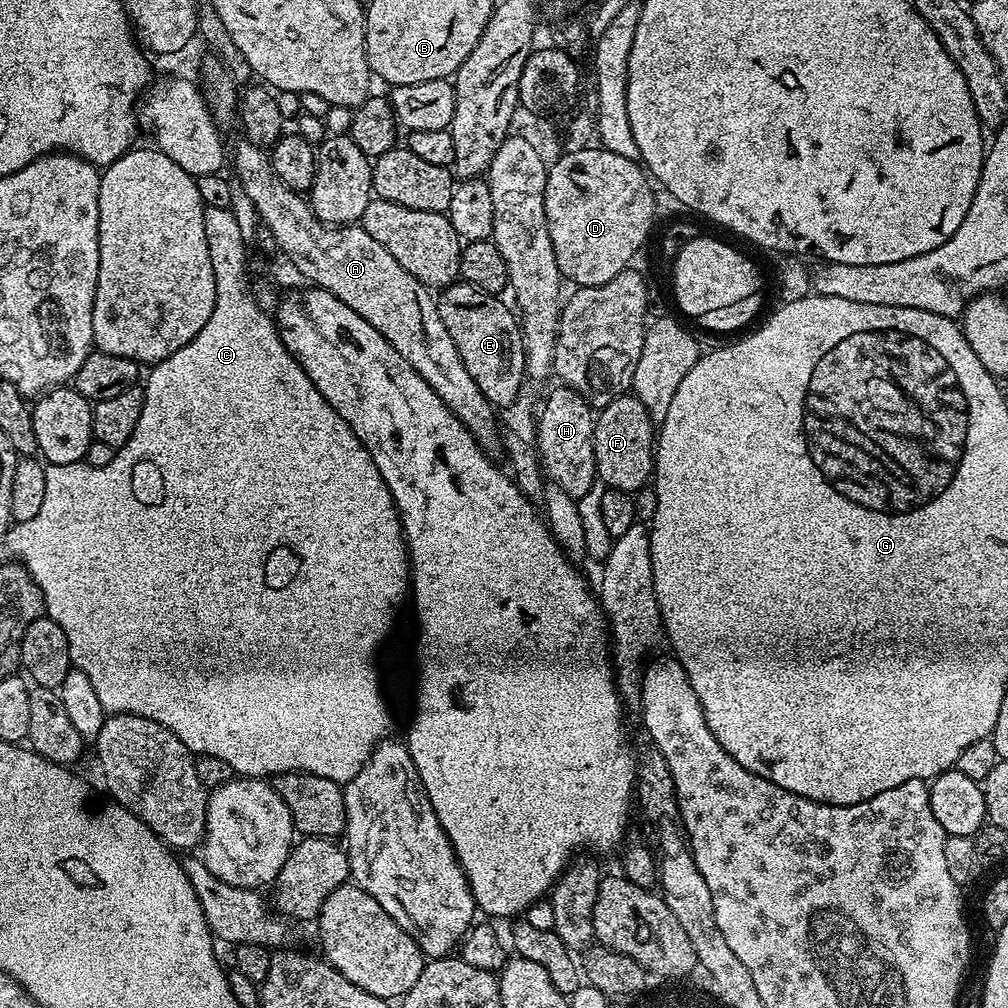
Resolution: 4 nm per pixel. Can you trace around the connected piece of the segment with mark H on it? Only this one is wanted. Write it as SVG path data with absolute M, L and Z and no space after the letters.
M559 387L545 398L544 409L538 412L534 447L538 453L538 464L544 467L547 479L578 501L598 478L592 441L592 431L596 425L594 409L574 389Z

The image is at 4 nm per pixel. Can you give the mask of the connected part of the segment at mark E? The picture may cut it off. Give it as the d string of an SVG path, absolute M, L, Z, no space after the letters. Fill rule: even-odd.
M457 282L439 293L436 309L478 390L497 409L505 410L521 399L520 387L526 383L526 375L521 321L500 299L499 295L478 290L472 284Z

